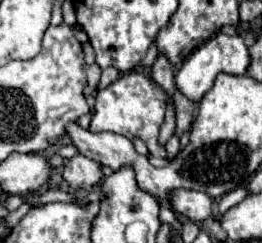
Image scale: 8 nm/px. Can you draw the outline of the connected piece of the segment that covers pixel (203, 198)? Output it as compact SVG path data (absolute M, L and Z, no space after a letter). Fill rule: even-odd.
M193 190L173 192L171 206L177 214L193 222L203 222L213 214L213 198L205 192L193 192Z

